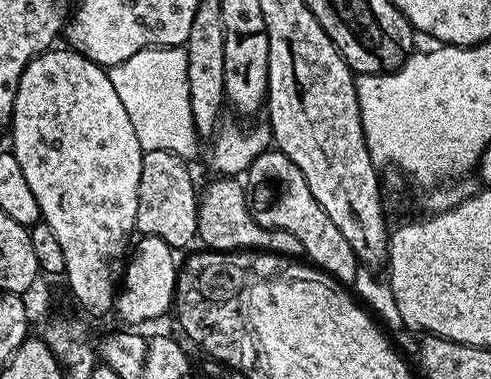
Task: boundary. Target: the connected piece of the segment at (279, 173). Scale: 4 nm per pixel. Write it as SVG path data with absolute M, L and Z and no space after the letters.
M272 147L267 152L257 155L245 174L247 205L251 208L253 219L266 229L289 231L297 239L301 239L306 260L320 268L328 277L335 278L340 285L351 287L357 271L361 268L355 257L353 247L345 240L345 235L337 231L333 219L321 211L321 203L313 199L313 191L309 191L309 183L305 183L305 175L297 171L293 159Z

